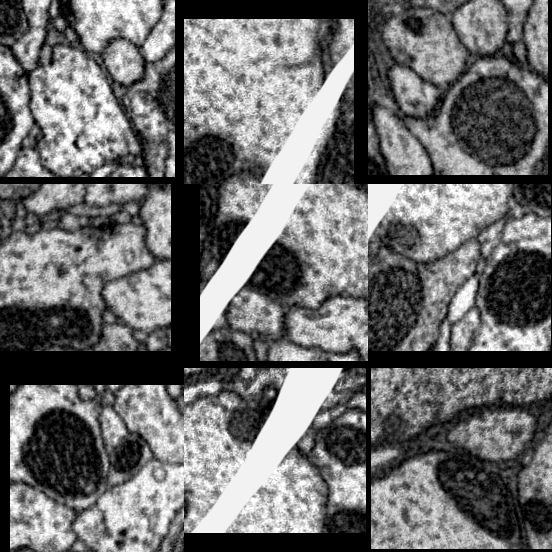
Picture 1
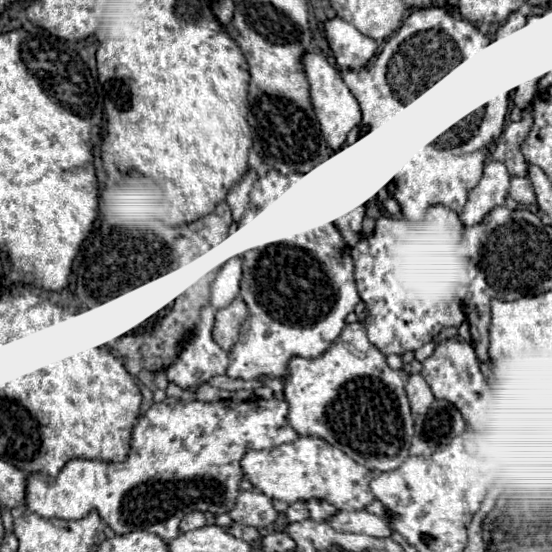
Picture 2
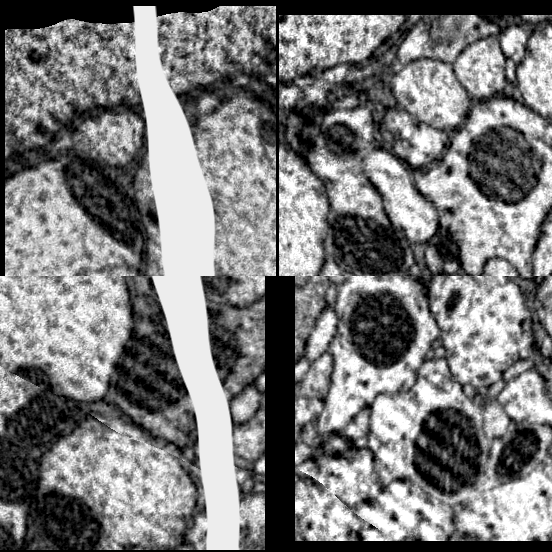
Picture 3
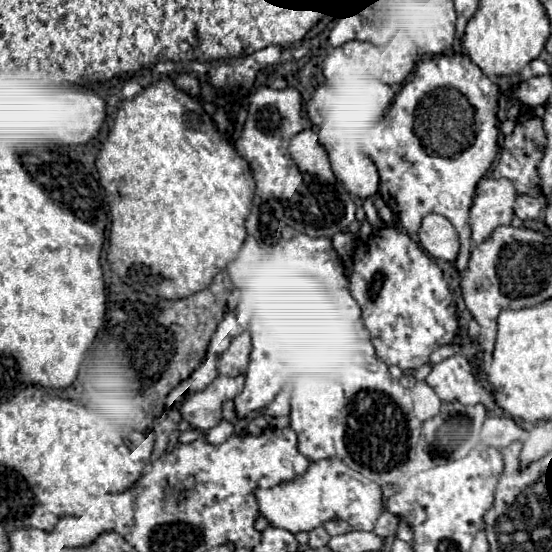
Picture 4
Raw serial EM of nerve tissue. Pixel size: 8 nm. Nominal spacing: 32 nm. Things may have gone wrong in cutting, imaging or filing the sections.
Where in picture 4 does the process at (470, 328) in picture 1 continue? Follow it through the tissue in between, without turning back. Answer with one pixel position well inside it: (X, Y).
(235, 362)

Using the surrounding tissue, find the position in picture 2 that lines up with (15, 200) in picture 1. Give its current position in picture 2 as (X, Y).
(155, 371)

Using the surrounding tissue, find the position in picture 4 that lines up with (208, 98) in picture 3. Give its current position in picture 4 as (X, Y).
(133, 85)

